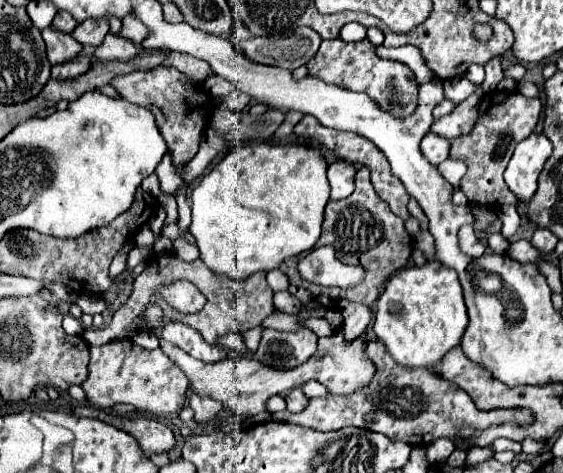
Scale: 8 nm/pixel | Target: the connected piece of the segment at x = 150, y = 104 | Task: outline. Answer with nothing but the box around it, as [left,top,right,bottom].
[111,65,209,169]

